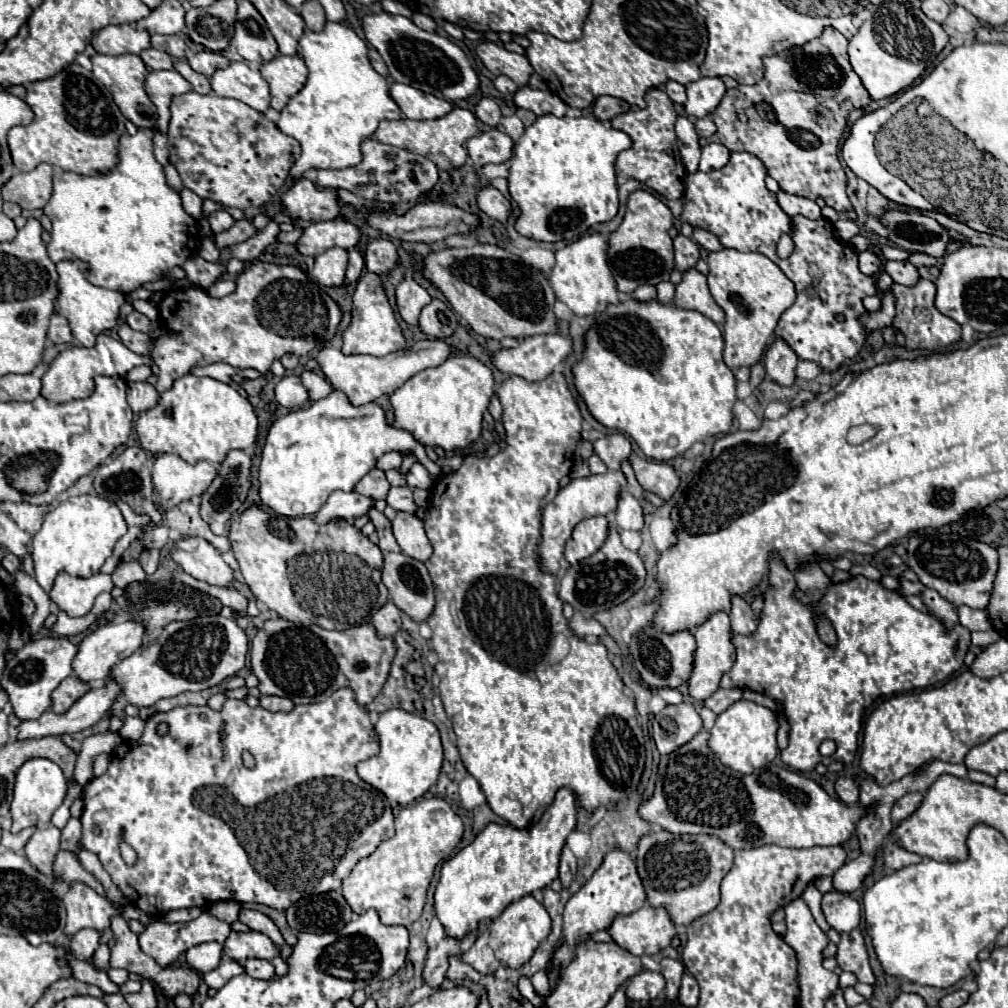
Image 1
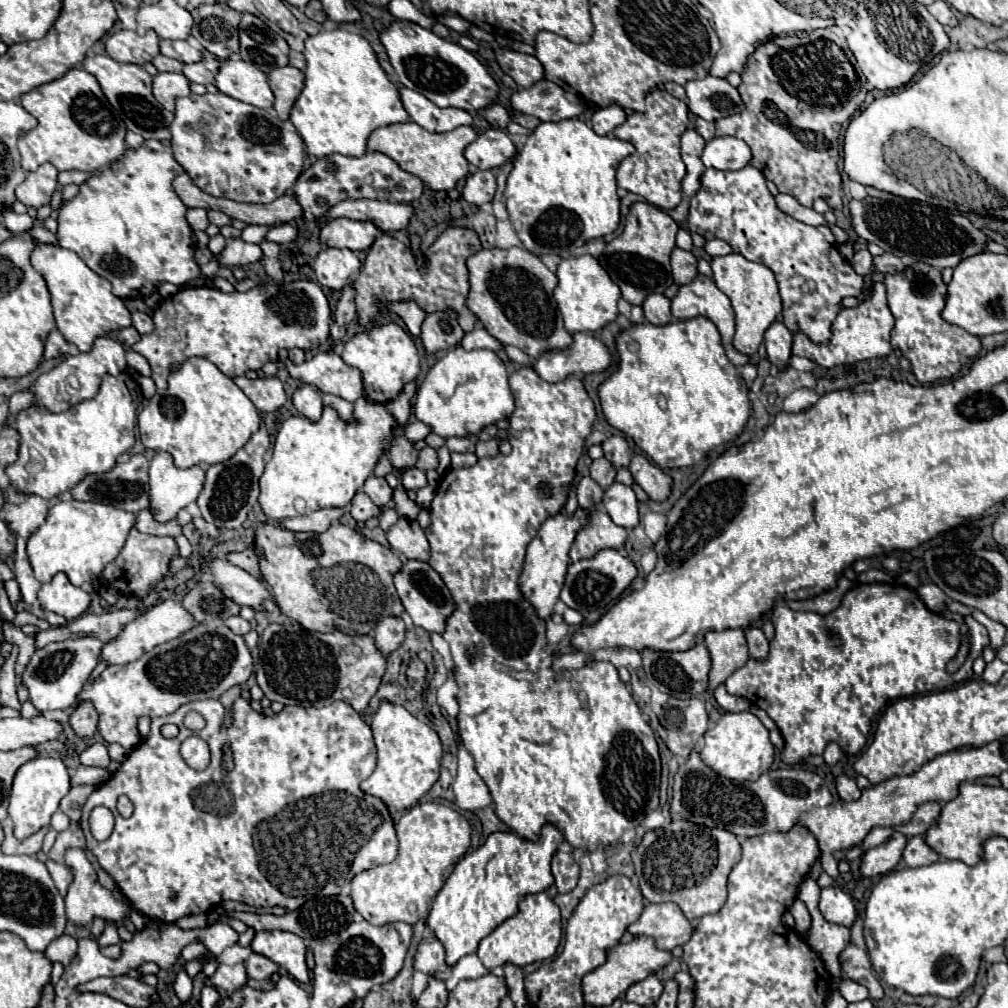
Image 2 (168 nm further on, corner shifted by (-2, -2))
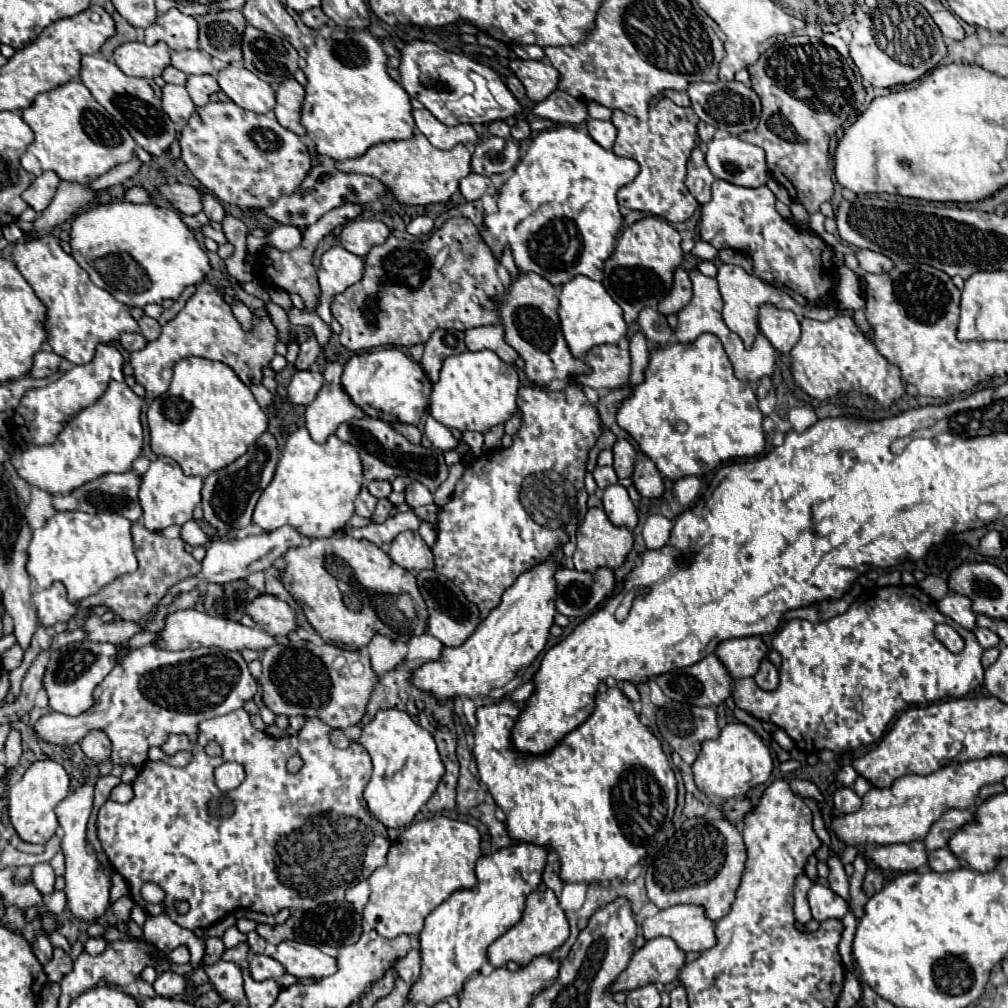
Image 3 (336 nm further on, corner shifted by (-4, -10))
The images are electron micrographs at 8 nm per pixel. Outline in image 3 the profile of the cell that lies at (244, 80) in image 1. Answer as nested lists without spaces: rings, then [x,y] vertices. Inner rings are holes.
[[[226,66],[218,72],[218,84],[228,98],[246,110],[264,114],[276,104],[272,86],[246,68]]]

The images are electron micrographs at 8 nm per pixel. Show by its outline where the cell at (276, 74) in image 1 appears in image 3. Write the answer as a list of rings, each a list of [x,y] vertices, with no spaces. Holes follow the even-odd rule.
[[[294,78],[278,86],[274,114],[284,128],[296,132],[298,136],[306,136],[306,128],[300,122],[302,102],[304,102],[304,88]]]

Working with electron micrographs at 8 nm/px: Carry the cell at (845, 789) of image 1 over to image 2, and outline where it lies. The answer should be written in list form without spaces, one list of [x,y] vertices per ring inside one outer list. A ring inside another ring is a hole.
[[[838,776],[836,778],[836,788],[838,788],[838,794],[842,800],[846,802],[852,802],[852,800],[858,800],[860,798],[860,788],[856,786],[856,782],[848,776]]]

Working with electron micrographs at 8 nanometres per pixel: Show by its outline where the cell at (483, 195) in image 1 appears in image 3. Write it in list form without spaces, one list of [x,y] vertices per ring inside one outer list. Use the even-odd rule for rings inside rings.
[[[470,172],[460,180],[460,192],[466,200],[478,200],[482,194],[496,194],[496,188],[488,176],[480,176],[476,172]]]

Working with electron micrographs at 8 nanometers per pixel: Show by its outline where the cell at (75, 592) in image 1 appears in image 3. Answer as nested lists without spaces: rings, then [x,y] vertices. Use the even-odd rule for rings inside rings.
[[[54,582],[46,590],[32,594],[38,610],[38,620],[42,626],[54,626],[56,622],[68,622],[76,614],[76,606],[68,602],[66,588],[62,582]]]

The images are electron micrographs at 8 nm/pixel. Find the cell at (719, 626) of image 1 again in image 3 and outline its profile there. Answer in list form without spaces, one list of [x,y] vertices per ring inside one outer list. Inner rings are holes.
[[[760,636],[732,638],[716,648],[716,656],[728,668],[732,678],[754,676],[766,654],[768,654],[768,646]]]

